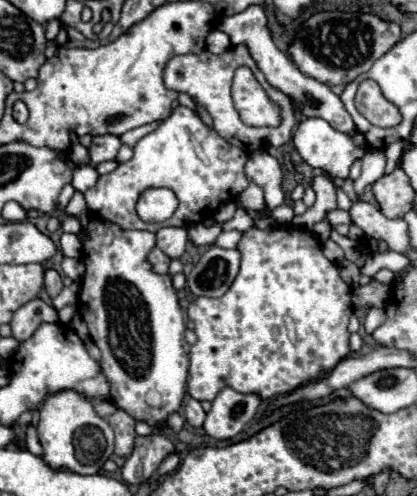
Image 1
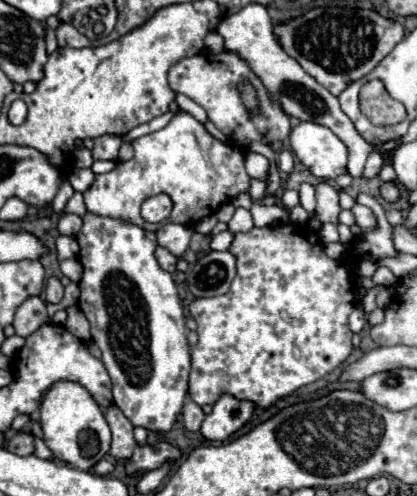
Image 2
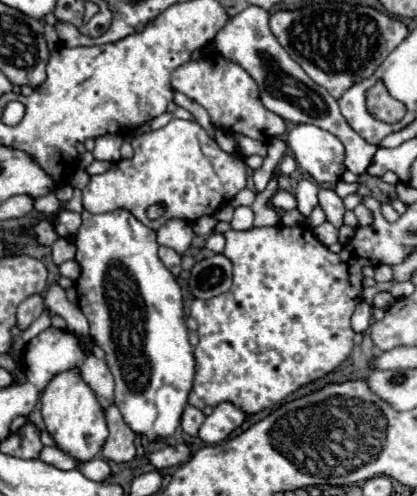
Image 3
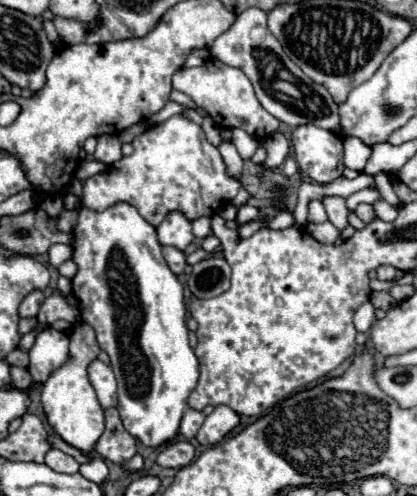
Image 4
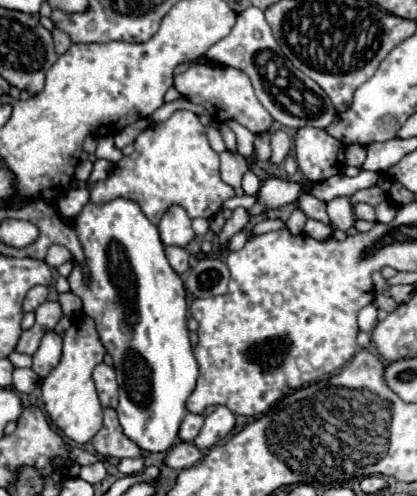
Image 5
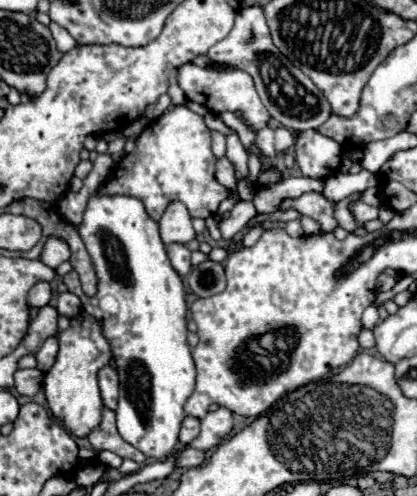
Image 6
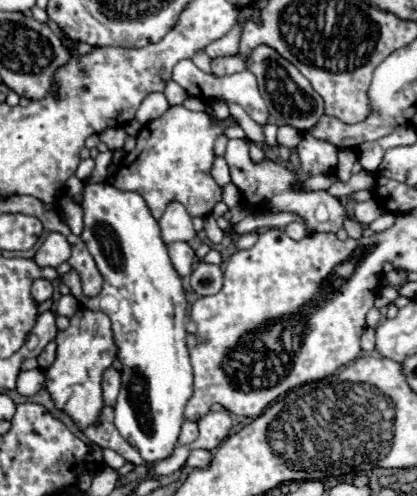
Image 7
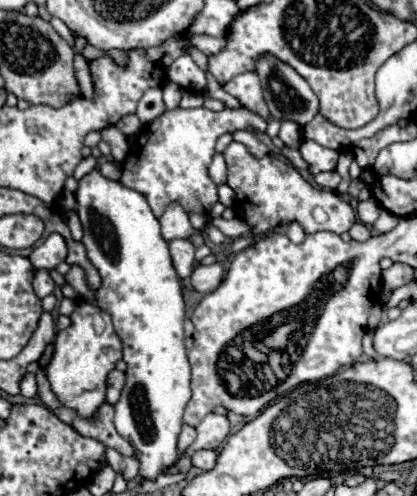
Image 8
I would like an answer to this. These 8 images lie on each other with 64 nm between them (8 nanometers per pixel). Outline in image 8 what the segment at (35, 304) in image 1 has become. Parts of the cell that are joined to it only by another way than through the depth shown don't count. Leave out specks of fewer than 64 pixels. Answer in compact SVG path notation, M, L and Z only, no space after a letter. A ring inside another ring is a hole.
M38 270L36 276L34 276L32 286L34 286L36 296L38 296L38 298L44 298L44 296L52 294L52 290L54 290L54 280L50 278L48 270Z

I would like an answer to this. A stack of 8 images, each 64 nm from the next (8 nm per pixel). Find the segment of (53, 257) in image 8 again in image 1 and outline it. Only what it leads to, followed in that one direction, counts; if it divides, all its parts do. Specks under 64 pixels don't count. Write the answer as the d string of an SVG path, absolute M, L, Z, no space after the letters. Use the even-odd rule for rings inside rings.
M62 234L60 246L62 246L64 256L72 256L72 258L82 256L82 242L80 242L78 234Z

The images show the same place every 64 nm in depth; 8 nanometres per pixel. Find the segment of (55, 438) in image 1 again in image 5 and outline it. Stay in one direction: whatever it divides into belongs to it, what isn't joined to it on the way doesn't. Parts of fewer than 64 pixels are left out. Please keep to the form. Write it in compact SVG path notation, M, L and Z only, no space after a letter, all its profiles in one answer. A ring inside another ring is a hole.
M78 316L64 332L64 350L60 364L42 380L42 400L50 420L62 430L68 440L86 444L102 428L102 406L92 380L92 370L102 362L106 350L98 338L96 326L88 316Z

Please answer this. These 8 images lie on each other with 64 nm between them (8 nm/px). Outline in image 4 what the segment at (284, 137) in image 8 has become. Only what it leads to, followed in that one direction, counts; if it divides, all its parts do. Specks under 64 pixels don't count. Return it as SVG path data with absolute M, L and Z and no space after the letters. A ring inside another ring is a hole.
M276 132L276 134L268 136L264 144L266 144L268 156L266 156L266 160L262 162L260 172L268 170L268 168L274 168L274 166L280 166L280 164L286 160L288 150L290 150L290 140L288 140L282 132Z

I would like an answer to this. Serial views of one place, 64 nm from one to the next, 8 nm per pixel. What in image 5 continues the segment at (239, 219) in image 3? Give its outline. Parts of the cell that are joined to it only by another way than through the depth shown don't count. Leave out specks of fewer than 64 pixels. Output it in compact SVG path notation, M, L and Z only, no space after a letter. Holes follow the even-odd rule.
M270 178L262 184L260 194L258 194L258 202L248 210L248 214L258 216L264 208L280 208L288 202L294 202L302 190L304 188L302 188L300 182Z

